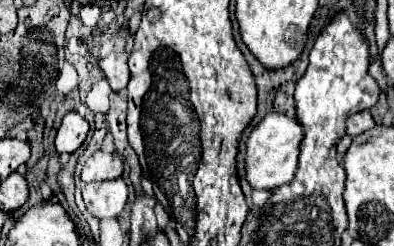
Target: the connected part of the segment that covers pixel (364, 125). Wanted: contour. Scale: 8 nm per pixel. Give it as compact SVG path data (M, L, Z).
M370 111L354 113L354 115L350 115L350 117L346 119L346 133L348 133L350 137L354 137L354 135L360 135L360 133L364 133L366 129L370 129L370 127L374 127L374 125L376 125L376 123L374 123Z

